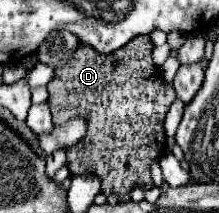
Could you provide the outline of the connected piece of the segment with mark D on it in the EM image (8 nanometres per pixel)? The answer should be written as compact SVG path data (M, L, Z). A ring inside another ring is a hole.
M149 35L135 37L129 45L109 55L81 45L47 85L55 125L65 125L75 117L87 123L83 139L65 149L69 171L73 175L97 175L105 195L117 193L123 197L129 195L135 185L143 185L145 189L153 187L149 165L165 151L161 121L177 97L157 75L151 51L153 45Z

